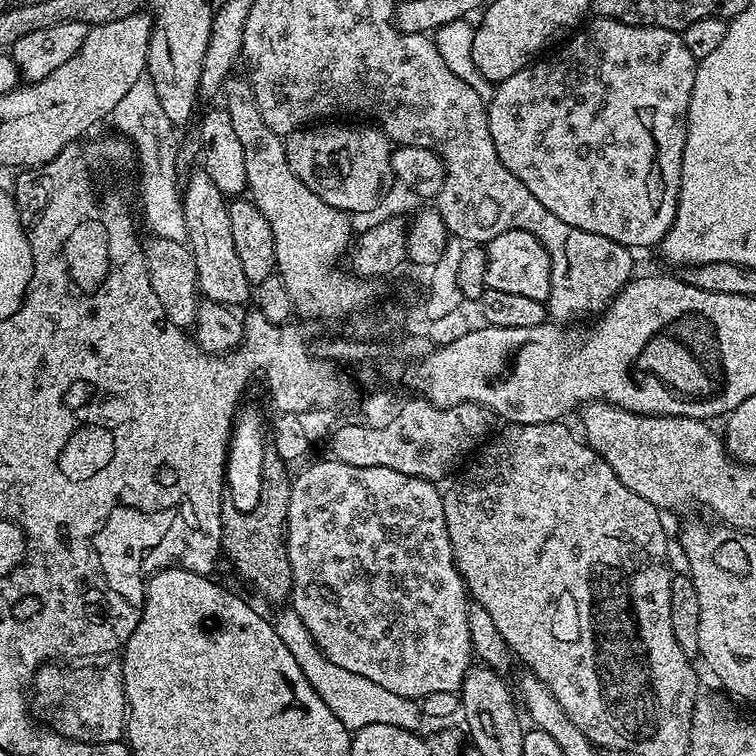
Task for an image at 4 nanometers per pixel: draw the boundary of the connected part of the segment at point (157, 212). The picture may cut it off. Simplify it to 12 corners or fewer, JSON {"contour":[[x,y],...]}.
{"contour":[[150,86],[110,122],[141,166],[148,230],[186,242],[177,129]]}

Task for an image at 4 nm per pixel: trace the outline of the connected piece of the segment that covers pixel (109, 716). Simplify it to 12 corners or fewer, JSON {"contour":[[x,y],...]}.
{"contour":[[44,662],[30,700],[67,740],[125,739],[119,663]]}

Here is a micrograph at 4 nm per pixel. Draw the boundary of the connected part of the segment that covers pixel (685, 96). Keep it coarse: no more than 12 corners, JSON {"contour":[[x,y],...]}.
{"contour":[[596,18],[495,85],[502,166],[655,249],[698,62]]}

